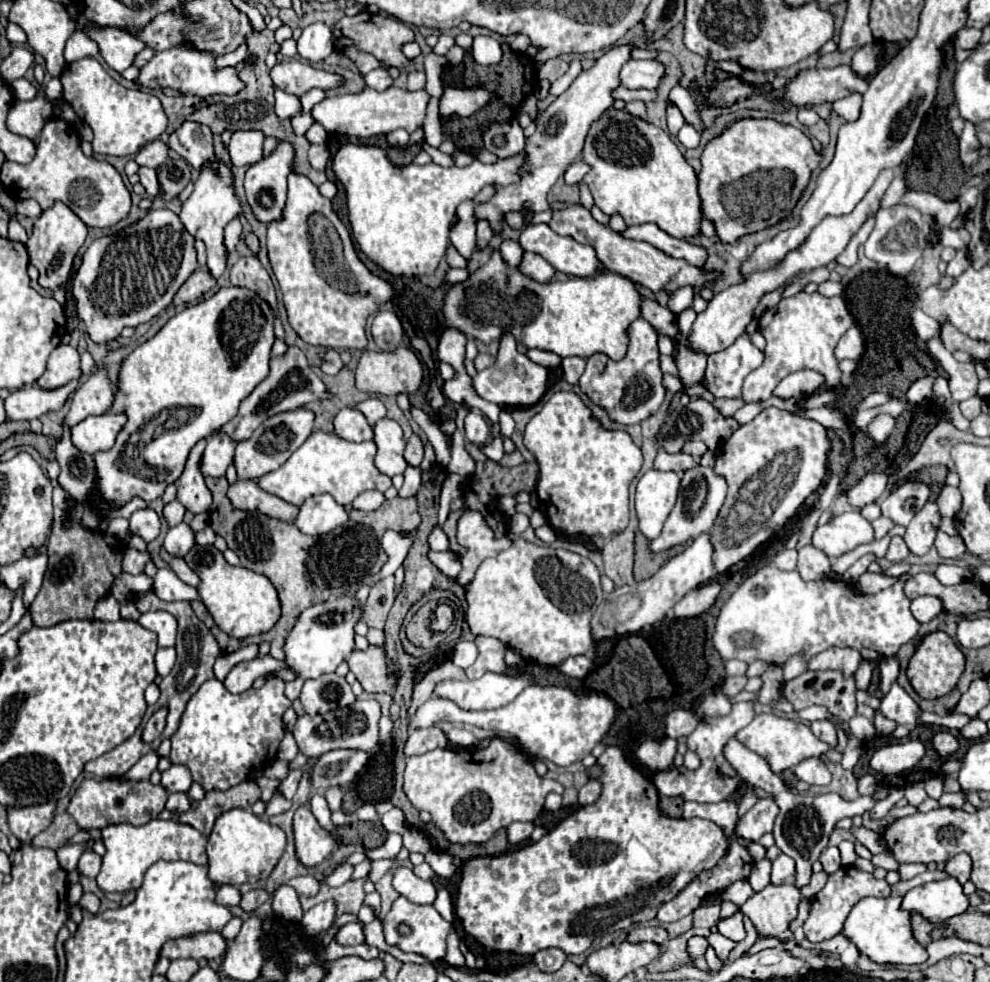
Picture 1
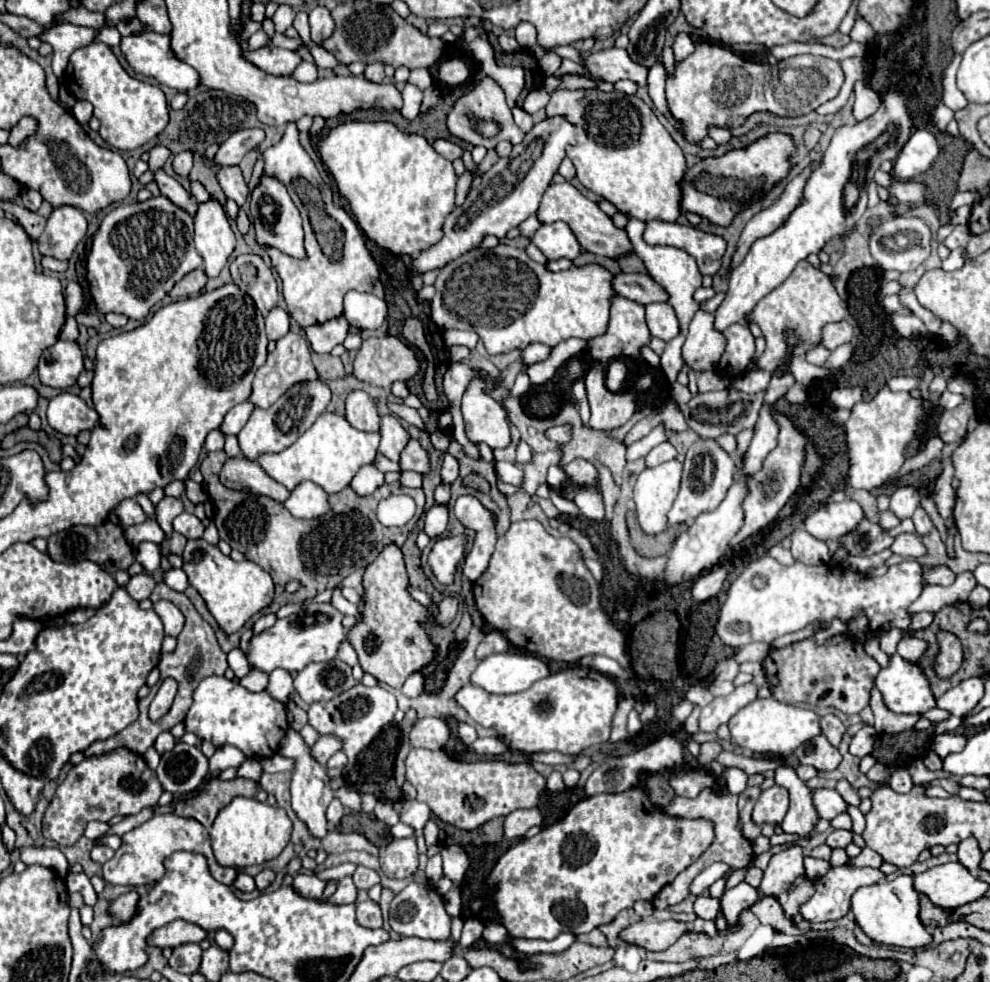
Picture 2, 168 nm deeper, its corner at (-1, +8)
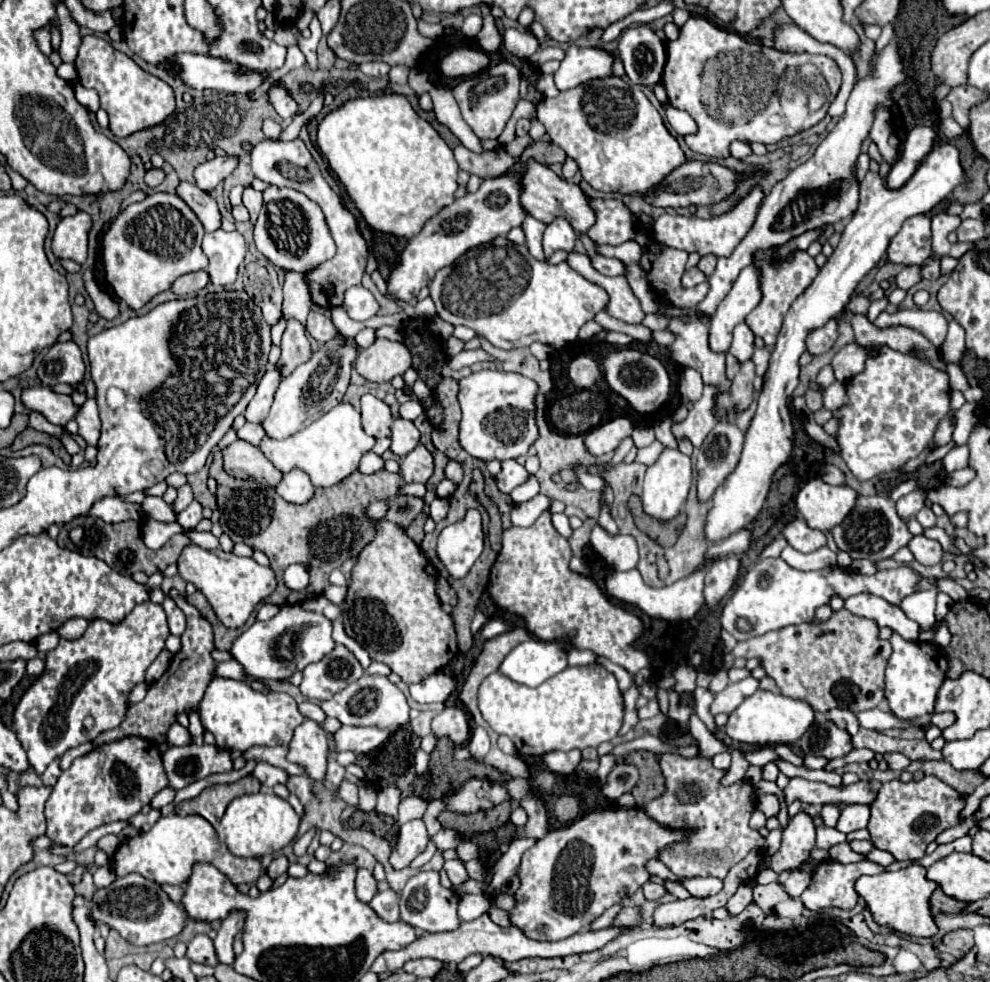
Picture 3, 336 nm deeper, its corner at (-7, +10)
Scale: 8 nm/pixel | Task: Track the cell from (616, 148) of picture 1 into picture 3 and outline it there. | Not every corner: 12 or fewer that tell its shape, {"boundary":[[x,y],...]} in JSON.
{"boundary":[[593,79],[537,105],[603,193],[685,163],[641,87]]}

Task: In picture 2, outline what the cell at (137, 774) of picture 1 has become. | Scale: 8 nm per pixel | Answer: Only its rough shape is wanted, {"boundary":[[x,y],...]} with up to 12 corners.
{"boundary":[[169,731],[155,739],[155,751],[163,755],[175,747]]}

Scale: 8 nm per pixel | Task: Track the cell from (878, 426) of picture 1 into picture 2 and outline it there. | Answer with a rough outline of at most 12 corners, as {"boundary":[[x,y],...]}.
{"boundary":[[879,389],[845,423],[849,485],[881,487],[905,461],[921,399]]}

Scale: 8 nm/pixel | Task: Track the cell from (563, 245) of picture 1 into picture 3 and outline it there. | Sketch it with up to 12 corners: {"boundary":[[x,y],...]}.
{"boundary":[[557,217],[543,233],[543,251],[573,251],[575,231]]}

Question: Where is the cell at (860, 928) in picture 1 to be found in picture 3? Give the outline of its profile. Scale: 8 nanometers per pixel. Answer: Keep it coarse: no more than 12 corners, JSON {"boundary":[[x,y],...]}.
{"boundary":[[925,867],[863,875],[855,891],[873,919],[913,937],[933,937]]}

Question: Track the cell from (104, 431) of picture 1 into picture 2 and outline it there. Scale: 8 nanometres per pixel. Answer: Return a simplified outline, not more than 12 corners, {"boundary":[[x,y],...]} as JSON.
{"boundary":[[79,395],[49,401],[49,425],[79,435],[97,425],[97,411]]}

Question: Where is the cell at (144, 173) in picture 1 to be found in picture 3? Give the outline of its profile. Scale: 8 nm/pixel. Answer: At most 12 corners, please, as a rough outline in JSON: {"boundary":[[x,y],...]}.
{"boundary":[[179,183],[177,195],[195,211],[205,231],[221,227],[213,197],[193,183]]}

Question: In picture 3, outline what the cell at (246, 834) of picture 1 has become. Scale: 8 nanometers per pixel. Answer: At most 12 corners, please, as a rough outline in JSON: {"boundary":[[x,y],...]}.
{"boundary":[[275,793],[229,803],[217,833],[233,855],[275,855],[301,817]]}

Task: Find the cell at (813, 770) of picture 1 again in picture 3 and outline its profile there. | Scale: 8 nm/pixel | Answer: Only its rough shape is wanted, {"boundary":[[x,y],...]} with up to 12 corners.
{"boundary":[[817,713],[799,739],[805,755],[845,757],[851,735]]}

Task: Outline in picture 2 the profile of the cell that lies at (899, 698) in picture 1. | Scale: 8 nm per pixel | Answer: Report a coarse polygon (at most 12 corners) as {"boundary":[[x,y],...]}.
{"boundary":[[897,653],[875,683],[893,713],[925,713],[935,699],[921,669]]}

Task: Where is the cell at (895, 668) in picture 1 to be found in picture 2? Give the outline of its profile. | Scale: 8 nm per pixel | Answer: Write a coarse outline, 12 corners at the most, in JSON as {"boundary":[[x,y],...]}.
{"boundary":[[915,637],[897,645],[897,655],[915,663],[928,643]]}

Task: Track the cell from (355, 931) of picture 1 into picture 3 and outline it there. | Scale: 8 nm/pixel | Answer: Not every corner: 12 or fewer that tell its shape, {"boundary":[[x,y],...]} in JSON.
{"boundary":[[377,893],[369,903],[385,921],[399,921],[399,895]]}

